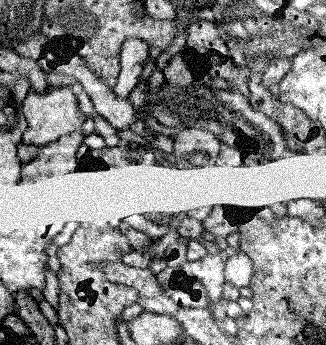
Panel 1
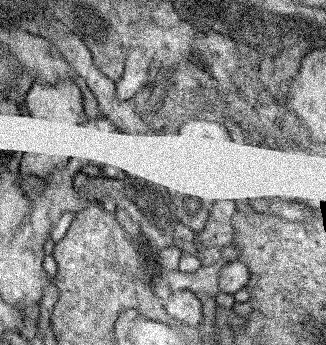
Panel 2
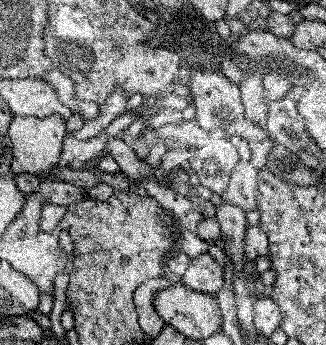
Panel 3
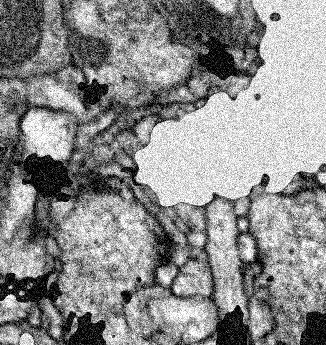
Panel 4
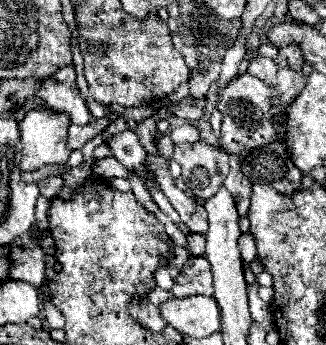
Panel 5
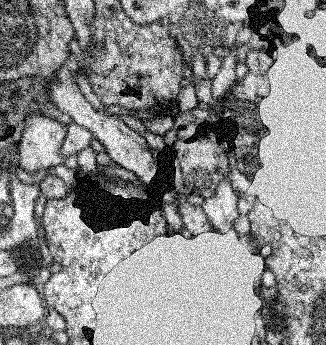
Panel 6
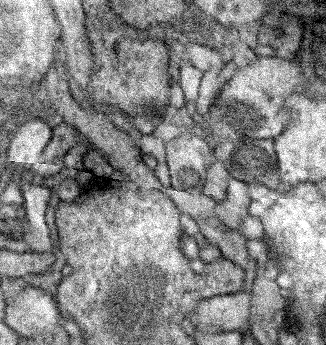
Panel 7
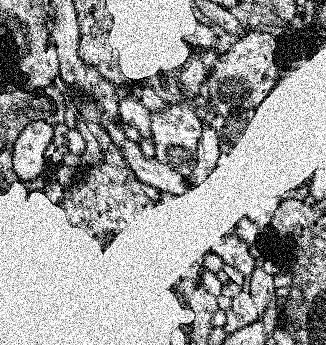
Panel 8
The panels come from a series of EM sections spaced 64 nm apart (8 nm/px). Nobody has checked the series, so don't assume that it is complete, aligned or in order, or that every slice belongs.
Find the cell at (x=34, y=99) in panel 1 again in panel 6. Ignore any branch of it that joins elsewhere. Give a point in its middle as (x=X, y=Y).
(x=40, y=149)

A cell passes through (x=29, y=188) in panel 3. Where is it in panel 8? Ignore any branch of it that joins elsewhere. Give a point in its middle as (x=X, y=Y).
(x=54, y=193)

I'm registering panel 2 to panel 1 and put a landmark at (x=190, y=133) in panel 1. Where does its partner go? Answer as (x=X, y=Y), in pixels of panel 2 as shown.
(x=196, y=123)

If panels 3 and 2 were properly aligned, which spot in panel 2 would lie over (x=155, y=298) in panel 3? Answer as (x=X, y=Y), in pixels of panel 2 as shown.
(x=137, y=330)

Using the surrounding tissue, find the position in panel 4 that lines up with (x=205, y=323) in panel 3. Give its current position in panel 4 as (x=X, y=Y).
(x=193, y=330)

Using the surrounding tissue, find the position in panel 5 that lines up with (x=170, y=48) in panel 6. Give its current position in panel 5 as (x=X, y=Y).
(x=170, y=48)

